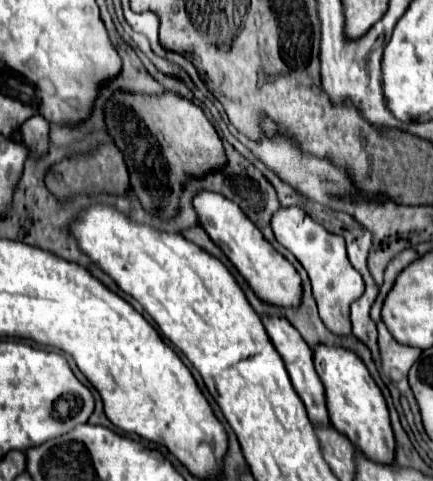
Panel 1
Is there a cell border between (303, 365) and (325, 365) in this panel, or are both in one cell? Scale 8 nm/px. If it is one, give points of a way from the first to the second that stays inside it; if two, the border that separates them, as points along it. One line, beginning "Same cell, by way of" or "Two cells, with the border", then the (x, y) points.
Two cells, with the border (312, 347), (314, 367), (324, 386), (326, 407), (328, 410), (330, 425)

